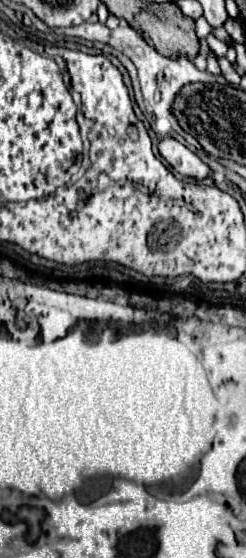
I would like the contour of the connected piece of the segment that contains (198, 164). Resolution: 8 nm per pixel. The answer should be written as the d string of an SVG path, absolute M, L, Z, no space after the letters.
M165 138L159 142L159 154L181 174L195 180L205 180L211 176L211 168L199 160L187 146L179 144L173 138Z

